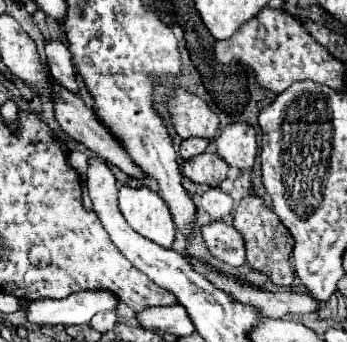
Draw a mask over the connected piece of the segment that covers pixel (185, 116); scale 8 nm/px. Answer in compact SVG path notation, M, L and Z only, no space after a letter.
M178 89L170 101L170 113L174 129L182 139L212 139L220 127L218 115L200 97L190 95L184 89Z

